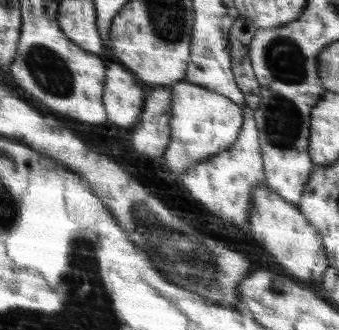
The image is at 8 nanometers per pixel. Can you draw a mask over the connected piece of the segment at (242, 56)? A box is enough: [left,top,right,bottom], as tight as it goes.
[230,16,262,109]

